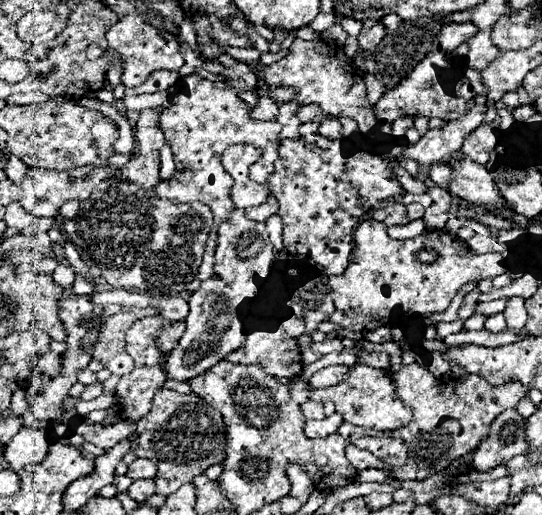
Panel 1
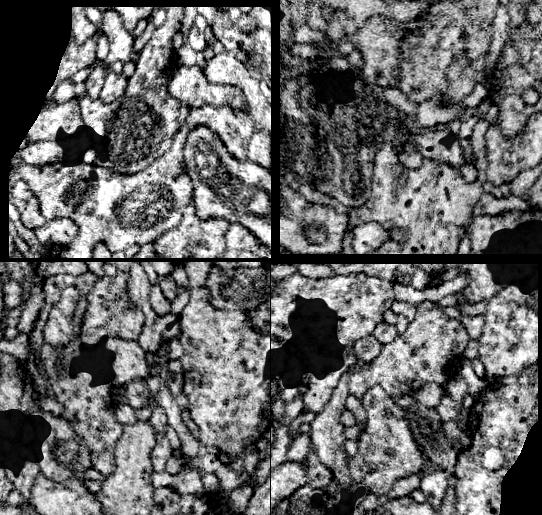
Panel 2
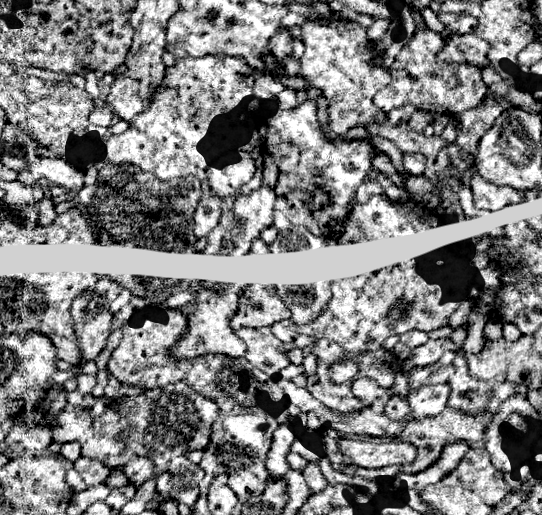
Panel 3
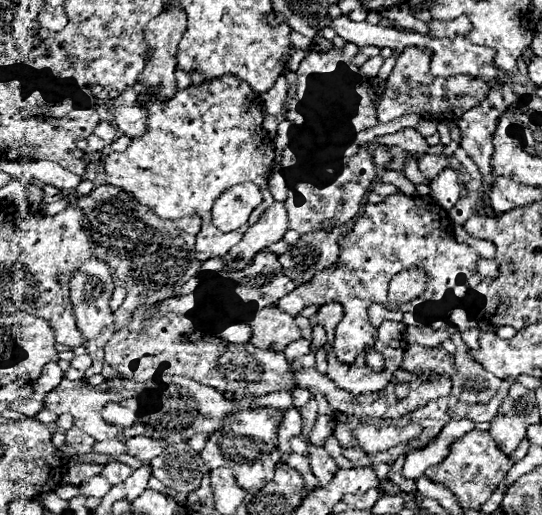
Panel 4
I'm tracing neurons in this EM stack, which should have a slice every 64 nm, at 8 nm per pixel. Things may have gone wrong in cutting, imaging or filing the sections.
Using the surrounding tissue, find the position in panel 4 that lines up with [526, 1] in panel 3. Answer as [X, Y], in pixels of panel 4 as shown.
[525, 5]

